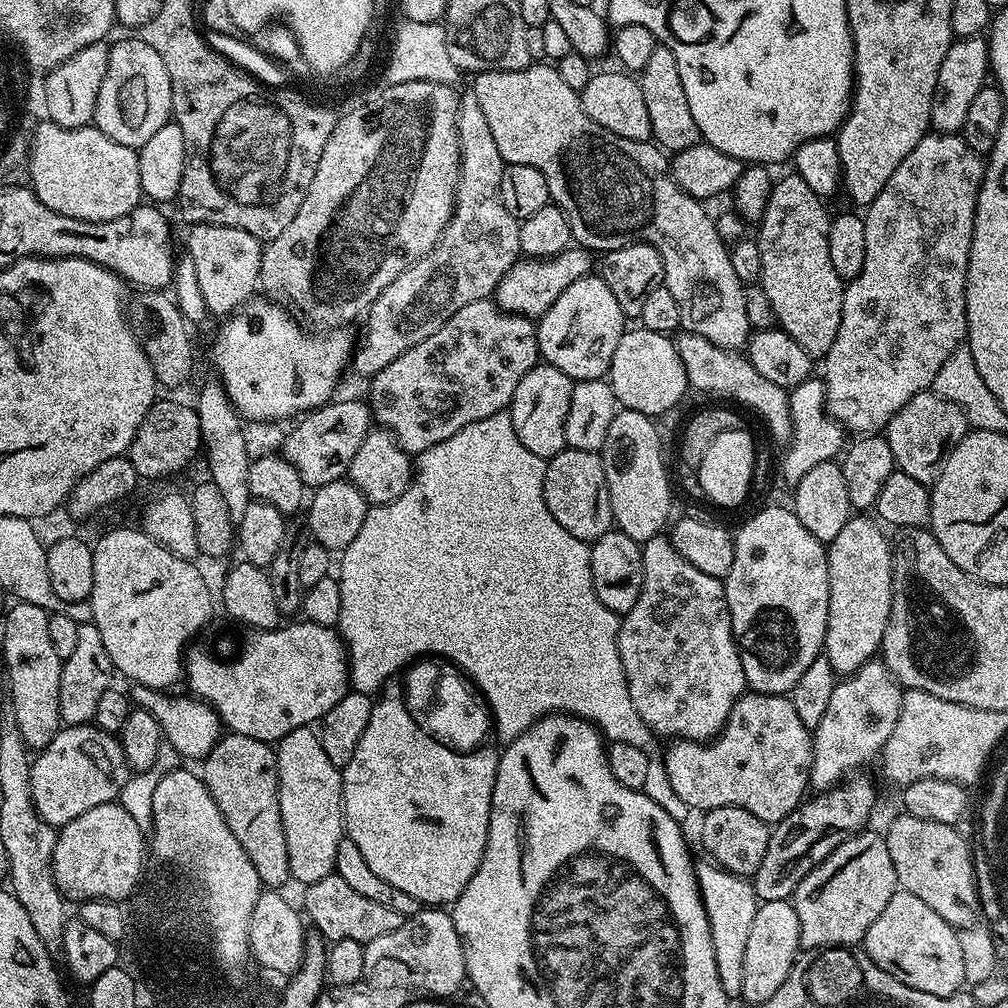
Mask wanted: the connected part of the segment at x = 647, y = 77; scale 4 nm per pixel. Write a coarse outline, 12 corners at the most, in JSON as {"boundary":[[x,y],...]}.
{"boundary":[[656,47],[638,74],[651,139],[668,154],[701,143],[678,58]]}

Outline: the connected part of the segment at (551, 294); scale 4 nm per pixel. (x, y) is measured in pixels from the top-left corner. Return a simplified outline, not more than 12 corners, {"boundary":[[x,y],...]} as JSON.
{"boundary":[[579,246],[521,258],[498,282],[496,305],[542,317],[566,286],[593,271]]}

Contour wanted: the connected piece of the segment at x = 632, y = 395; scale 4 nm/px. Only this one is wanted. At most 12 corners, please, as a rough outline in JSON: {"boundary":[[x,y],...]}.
{"boundary":[[629,327],[607,379],[621,409],[657,418],[690,385],[675,339]]}

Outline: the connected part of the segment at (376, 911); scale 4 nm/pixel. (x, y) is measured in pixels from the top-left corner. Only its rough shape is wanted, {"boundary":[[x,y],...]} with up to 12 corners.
{"boundary":[[335,874],[303,892],[307,923],[328,942],[366,945],[406,919]]}

